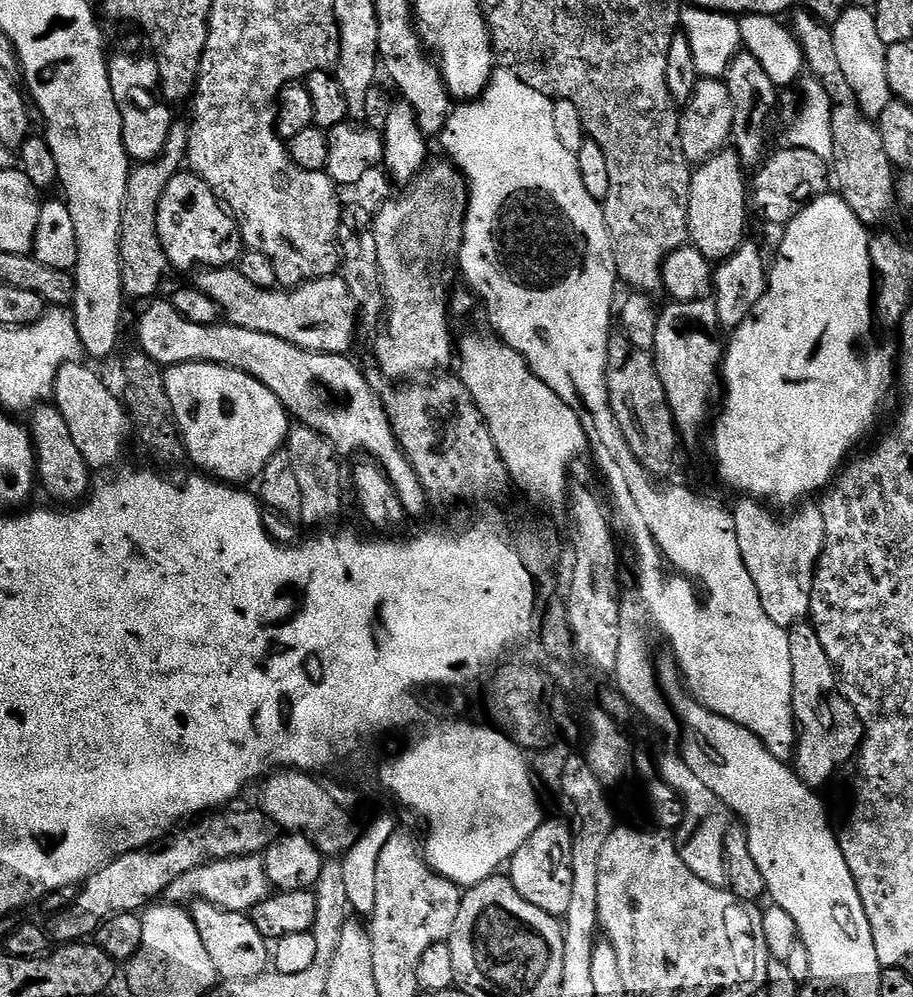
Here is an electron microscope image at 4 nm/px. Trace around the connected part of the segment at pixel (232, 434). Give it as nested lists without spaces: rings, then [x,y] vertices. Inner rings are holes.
[[[174,364],[165,371],[164,377],[184,438],[187,459],[193,460],[201,473],[225,484],[244,486],[251,476],[259,477],[274,454],[285,447],[290,433],[288,411],[271,390],[250,374],[220,364]]]

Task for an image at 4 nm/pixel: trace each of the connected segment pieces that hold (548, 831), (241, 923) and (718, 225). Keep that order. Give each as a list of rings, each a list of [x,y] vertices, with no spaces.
[[[545,819],[543,824],[518,846],[510,861],[512,884],[533,906],[546,910],[546,914],[563,918],[570,910],[570,896],[574,894],[574,870],[572,869],[572,829],[560,820]]]
[[[205,900],[191,901],[190,911],[194,926],[198,926],[198,934],[210,953],[214,970],[221,981],[258,978],[269,971],[270,944],[262,934],[258,934],[258,926],[254,926],[251,915],[222,910]]]
[[[729,146],[723,152],[718,153],[714,158],[710,158],[706,163],[699,165],[692,173],[692,181],[690,182],[690,206],[688,207],[688,238],[691,247],[697,248],[709,262],[719,262],[730,258],[736,250],[742,247],[746,242],[744,231],[748,228],[748,208],[750,212],[750,184],[746,179],[744,181],[745,165],[740,163],[740,156],[736,153],[735,147]]]

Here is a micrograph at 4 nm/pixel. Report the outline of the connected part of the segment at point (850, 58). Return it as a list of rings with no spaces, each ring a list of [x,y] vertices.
[[[850,6],[838,22],[831,25],[834,38],[834,51],[838,53],[838,62],[842,65],[842,72],[846,82],[850,82],[850,90],[858,98],[858,106],[867,116],[878,118],[882,110],[894,97],[890,90],[890,78],[886,78],[887,47],[878,36],[873,13],[867,8]]]

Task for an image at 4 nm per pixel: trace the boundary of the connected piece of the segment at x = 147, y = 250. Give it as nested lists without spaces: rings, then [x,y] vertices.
[[[177,119],[173,123],[166,146],[158,159],[137,163],[128,173],[126,202],[122,210],[120,265],[124,295],[129,301],[151,301],[157,295],[155,292],[163,286],[168,272],[170,273],[166,250],[162,244],[162,238],[158,236],[158,206],[162,202],[162,194],[166,194],[166,186],[170,186],[173,178],[185,167],[188,159],[189,127],[187,119],[185,121]]]

